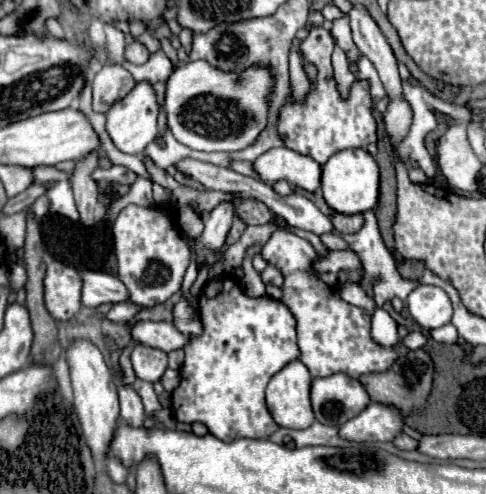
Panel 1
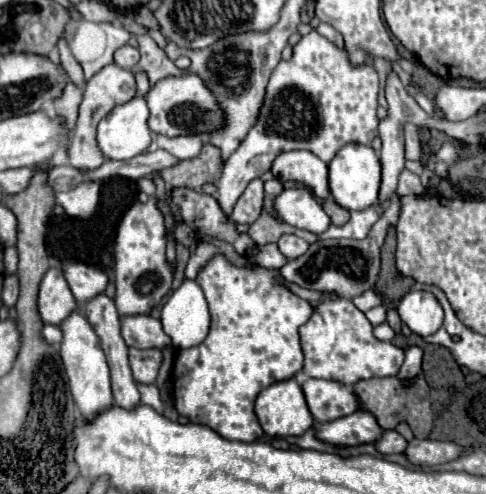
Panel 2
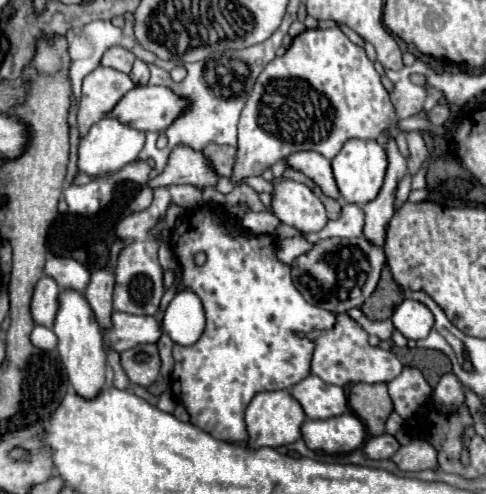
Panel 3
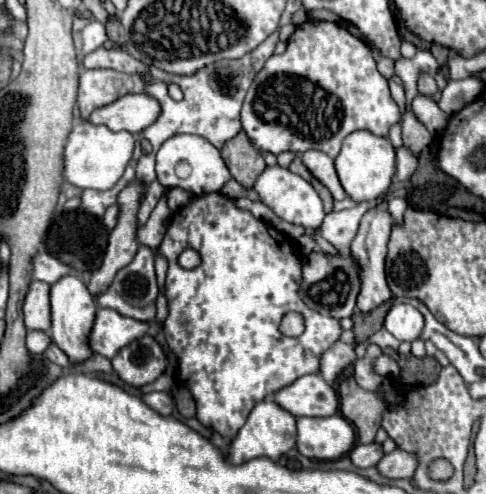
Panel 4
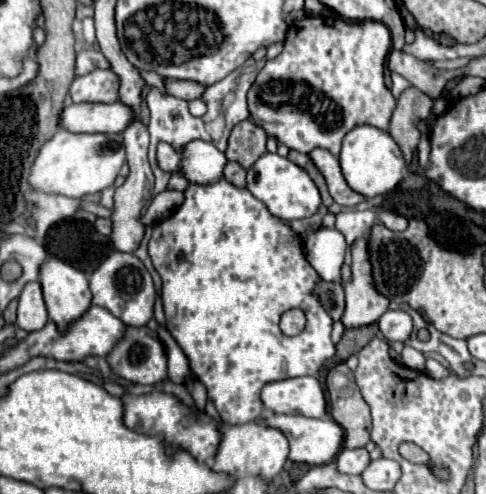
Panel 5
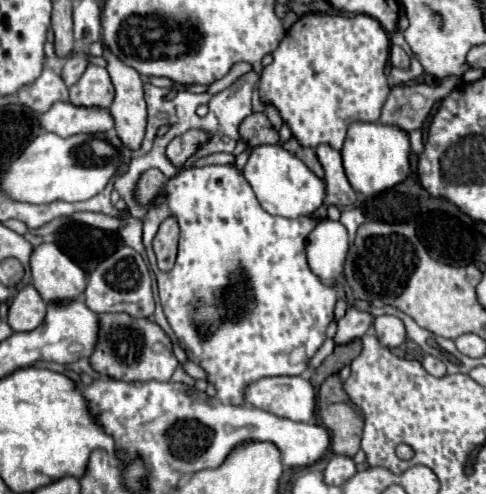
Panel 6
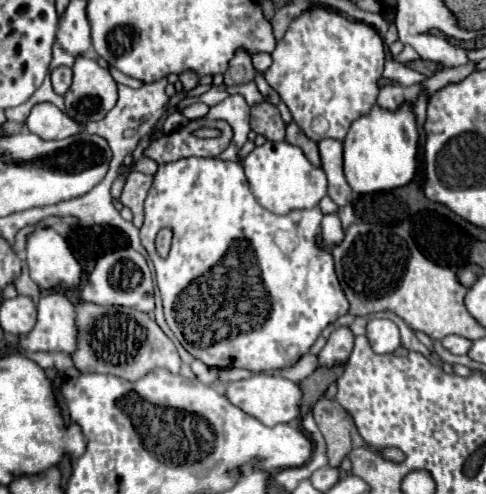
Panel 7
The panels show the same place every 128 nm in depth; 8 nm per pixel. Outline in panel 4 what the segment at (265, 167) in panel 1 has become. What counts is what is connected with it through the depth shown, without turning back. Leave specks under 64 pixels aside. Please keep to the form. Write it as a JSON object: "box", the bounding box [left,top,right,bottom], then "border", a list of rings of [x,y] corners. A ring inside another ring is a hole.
{"box":[300,150,346,200],"border":[[[308,150],[308,152],[300,154],[300,160],[310,170],[310,174],[314,178],[318,178],[330,190],[334,200],[346,198],[346,192],[344,192],[338,176],[336,176],[336,170],[334,170],[334,160],[328,154],[324,154],[320,150]]]}

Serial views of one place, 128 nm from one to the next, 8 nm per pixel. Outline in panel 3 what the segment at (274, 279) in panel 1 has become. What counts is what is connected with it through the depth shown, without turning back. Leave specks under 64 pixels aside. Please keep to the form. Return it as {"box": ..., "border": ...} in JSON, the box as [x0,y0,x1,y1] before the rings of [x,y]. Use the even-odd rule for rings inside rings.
{"box":[290,174,410,312],"border":[[[406,174],[400,184],[398,184],[398,192],[396,192],[396,202],[394,202],[394,210],[400,210],[400,206],[408,200],[408,194],[410,194],[410,176]],[[328,238],[318,240],[306,254],[298,256],[290,264],[290,270],[294,286],[310,304],[316,304],[328,312],[346,312],[362,306],[370,298],[384,262],[384,246],[376,246],[364,238]]]}

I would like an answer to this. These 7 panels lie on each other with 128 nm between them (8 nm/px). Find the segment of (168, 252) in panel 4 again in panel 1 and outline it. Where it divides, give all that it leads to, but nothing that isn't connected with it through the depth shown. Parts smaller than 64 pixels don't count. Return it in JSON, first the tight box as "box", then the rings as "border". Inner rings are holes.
{"box":[172,278,300,442],"border":[[[232,278],[210,280],[200,294],[200,322],[202,334],[192,338],[186,346],[186,360],[180,370],[180,386],[172,392],[172,412],[178,422],[194,424],[202,422],[212,436],[222,442],[232,442],[238,438],[268,438],[280,426],[272,420],[272,414],[264,400],[264,390],[268,380],[280,372],[288,362],[300,356],[296,344],[296,320],[290,310],[268,296],[250,298]]]}

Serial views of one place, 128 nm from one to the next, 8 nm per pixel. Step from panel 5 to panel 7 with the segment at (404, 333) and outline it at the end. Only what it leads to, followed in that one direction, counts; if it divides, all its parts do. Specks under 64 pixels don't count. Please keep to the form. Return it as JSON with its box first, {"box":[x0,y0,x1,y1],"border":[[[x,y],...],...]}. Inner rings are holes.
{"box":[366,318,400,354],"border":[[[376,318],[376,320],[370,320],[368,326],[366,326],[366,336],[372,344],[372,350],[376,354],[388,354],[388,352],[394,352],[398,346],[400,346],[400,332],[398,332],[398,326],[388,320],[388,318]]]}

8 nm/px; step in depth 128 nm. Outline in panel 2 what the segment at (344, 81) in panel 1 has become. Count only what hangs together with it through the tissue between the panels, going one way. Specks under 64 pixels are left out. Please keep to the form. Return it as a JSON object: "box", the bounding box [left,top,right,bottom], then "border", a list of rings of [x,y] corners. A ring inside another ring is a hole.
{"box":[316,22,344,48],"border":[[[322,22],[322,24],[320,24],[316,30],[318,30],[318,32],[322,32],[322,34],[324,34],[324,36],[326,36],[326,38],[328,38],[332,44],[336,44],[338,48],[342,48],[342,46],[344,46],[344,40],[342,40],[340,32],[336,32],[336,30],[334,30],[330,24],[324,24],[324,22]]]}

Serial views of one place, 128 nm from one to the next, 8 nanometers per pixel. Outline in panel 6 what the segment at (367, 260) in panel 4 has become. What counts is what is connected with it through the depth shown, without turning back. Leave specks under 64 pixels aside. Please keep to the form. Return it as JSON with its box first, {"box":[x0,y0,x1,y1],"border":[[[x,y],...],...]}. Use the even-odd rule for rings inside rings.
{"box":[334,306,374,344],"border":[[[348,306],[346,314],[338,320],[338,332],[334,336],[336,344],[348,344],[356,338],[362,338],[370,328],[374,316],[368,310],[358,310],[356,306]]]}

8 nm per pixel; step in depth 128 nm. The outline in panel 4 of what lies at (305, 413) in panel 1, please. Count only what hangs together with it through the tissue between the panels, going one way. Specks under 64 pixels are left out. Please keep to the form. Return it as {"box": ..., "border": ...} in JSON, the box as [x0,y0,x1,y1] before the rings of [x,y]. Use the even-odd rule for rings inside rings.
{"box":[228,400,296,464],"border":[[[262,400],[252,408],[246,424],[240,428],[236,438],[230,442],[228,458],[234,464],[242,464],[242,462],[248,462],[260,456],[278,460],[282,454],[286,454],[294,446],[296,446],[296,416],[292,416],[282,406],[278,406],[274,400]]]}

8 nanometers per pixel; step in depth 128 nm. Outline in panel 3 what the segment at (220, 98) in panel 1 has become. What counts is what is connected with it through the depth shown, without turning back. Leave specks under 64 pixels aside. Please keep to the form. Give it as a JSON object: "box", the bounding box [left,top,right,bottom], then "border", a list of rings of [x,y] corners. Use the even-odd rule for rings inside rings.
{"box":[108,86,188,132],"border":[[[136,86],[130,90],[108,116],[116,116],[120,122],[142,130],[142,132],[162,132],[184,114],[188,100],[166,86]]]}

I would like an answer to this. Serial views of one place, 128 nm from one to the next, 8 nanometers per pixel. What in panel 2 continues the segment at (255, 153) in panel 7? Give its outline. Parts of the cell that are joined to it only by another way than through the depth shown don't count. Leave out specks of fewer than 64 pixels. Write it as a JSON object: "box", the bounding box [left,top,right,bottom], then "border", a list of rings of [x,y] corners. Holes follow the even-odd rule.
{"box":[274,188,330,234],"border":[[[306,188],[284,190],[274,198],[274,208],[280,214],[280,218],[294,228],[322,234],[330,226],[328,214]]]}

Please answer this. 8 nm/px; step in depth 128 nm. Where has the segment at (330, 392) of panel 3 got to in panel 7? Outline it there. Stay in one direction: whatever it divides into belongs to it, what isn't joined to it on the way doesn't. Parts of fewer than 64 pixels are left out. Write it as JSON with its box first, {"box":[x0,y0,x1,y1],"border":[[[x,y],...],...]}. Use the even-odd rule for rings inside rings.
{"box":[226,374,302,426],"border":[[[254,374],[246,380],[240,380],[240,382],[230,382],[228,384],[228,390],[226,390],[226,396],[228,400],[242,408],[244,412],[248,412],[250,416],[258,418],[262,424],[266,426],[274,426],[274,424],[280,424],[280,422],[292,422],[296,418],[300,418],[300,408],[302,408],[302,390],[296,382],[276,374],[276,376],[270,376],[270,374]]]}

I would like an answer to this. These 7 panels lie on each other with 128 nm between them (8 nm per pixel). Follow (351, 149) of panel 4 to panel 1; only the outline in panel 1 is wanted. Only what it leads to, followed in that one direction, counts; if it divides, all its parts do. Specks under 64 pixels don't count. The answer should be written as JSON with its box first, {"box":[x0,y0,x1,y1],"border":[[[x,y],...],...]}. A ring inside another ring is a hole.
{"box":[322,148,378,214],"border":[[[362,148],[342,150],[322,166],[322,194],[326,204],[340,214],[362,214],[378,202],[378,164]]]}

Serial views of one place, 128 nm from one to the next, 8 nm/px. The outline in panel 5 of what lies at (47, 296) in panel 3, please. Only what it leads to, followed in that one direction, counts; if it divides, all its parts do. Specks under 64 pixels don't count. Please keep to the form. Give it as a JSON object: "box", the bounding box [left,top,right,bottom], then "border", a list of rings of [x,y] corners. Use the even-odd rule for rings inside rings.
{"box":[16,282,48,332],"border":[[[28,282],[20,294],[16,326],[26,332],[34,332],[44,328],[46,322],[48,322],[48,312],[42,298],[42,288],[38,282]]]}

